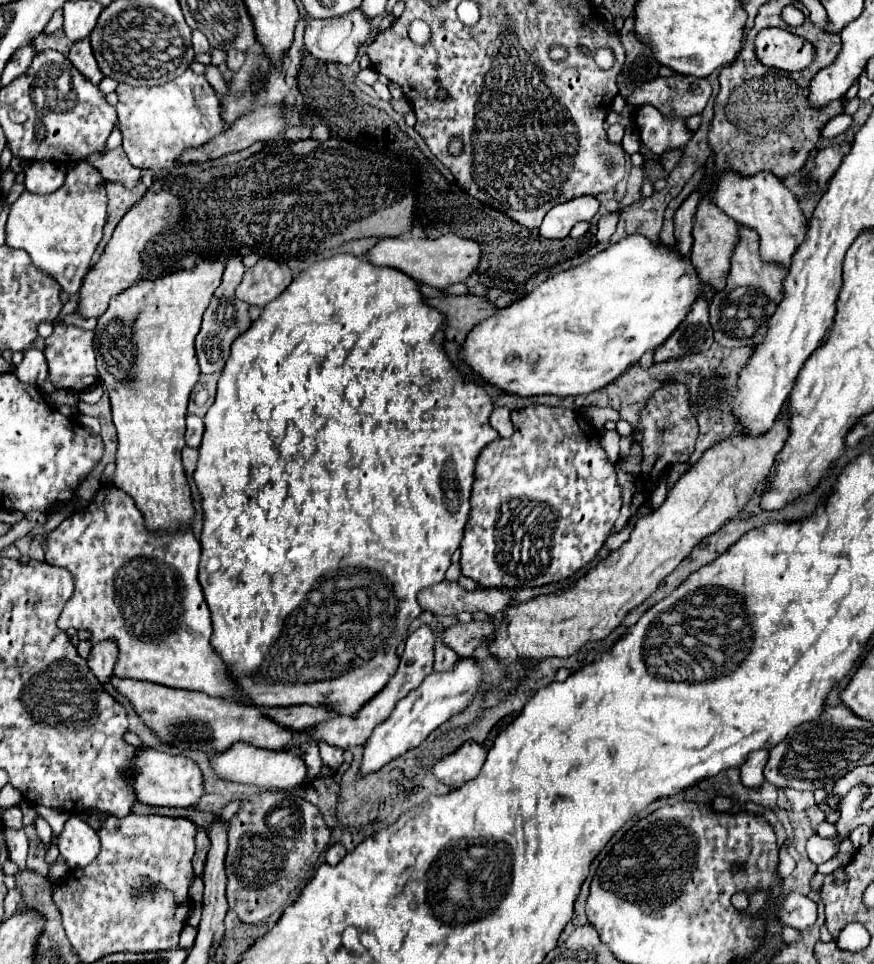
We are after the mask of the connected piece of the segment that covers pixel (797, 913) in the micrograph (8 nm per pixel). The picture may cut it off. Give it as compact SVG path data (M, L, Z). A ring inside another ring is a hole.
M791 894L785 898L783 910L779 912L781 922L787 926L793 926L795 930L803 932L811 928L817 920L817 904L809 896Z

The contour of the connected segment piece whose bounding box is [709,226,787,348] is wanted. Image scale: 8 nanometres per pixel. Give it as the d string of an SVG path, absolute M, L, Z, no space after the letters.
M741 226L741 240L731 258L731 274L727 286L709 304L709 324L713 338L725 348L743 348L761 344L767 334L767 324L777 304L783 300L783 280L787 268L777 264L765 264L759 258L759 236L751 228Z

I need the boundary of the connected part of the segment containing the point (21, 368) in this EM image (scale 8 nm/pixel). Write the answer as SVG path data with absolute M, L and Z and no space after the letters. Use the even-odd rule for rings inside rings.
M27 350L23 362L17 366L17 378L23 380L25 384L37 384L41 386L43 380L47 380L47 364L45 364L45 356L41 350Z

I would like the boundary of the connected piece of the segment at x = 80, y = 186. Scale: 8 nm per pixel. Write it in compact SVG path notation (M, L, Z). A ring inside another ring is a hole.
M87 160L73 164L65 174L65 184L49 196L33 196L23 192L11 206L7 220L7 244L21 248L33 260L33 266L53 276L57 284L77 294L81 280L91 266L91 256L101 242L107 220L105 178Z

